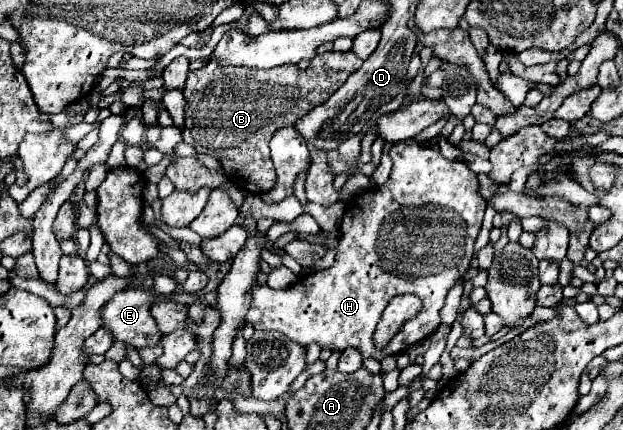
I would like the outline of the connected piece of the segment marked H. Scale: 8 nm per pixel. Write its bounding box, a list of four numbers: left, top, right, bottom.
[245,140,487,362]

